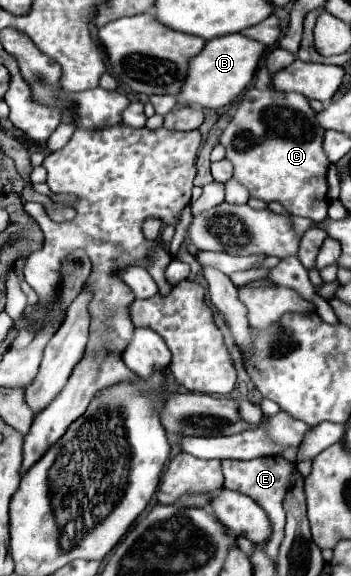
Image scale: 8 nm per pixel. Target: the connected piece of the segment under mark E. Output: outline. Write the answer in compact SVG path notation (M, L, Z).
M270 456L270 458L254 458L254 460L224 460L222 462L222 472L224 472L224 488L230 490L238 490L246 496L250 496L256 504L260 504L264 508L264 512L268 514L270 522L272 522L272 534L270 538L262 544L262 550L276 560L278 556L278 548L282 542L282 532L284 532L284 524L286 524L286 512L284 512L284 496L286 496L286 488L290 484L290 472L294 468L290 468L290 464L286 464L286 460L282 460L282 456Z

